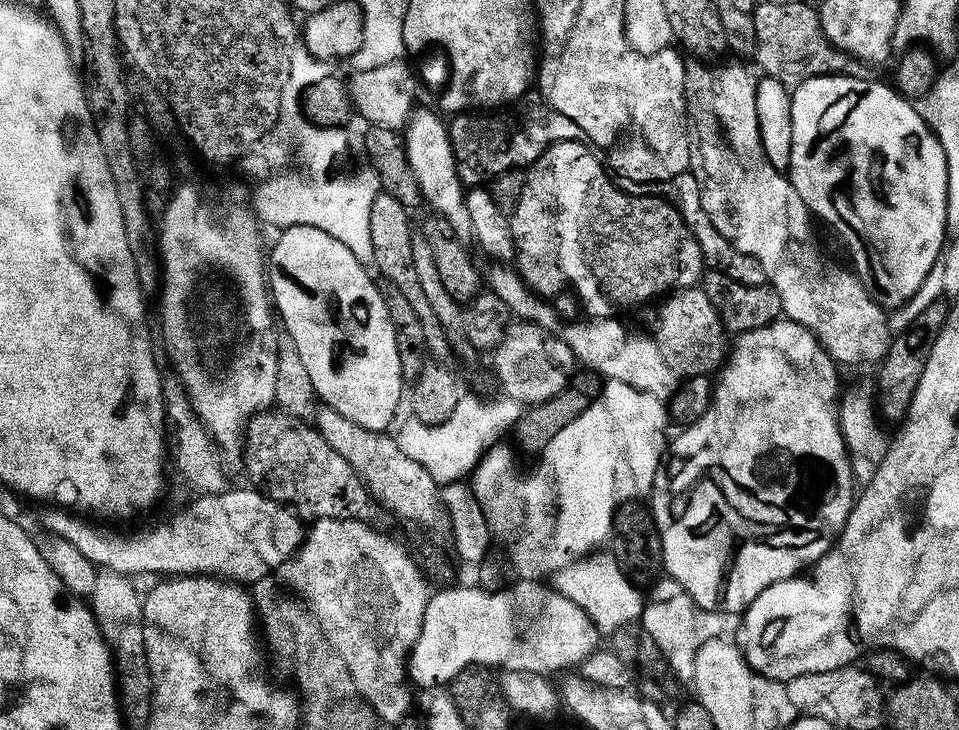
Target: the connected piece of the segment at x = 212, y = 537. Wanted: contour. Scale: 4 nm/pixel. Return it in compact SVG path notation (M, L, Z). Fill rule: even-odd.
M257 490L257 492L248 492L243 496L242 493L236 492L233 496L208 496L204 501L201 502L200 505L193 507L191 512L189 509L184 509L178 514L174 514L170 519L164 519L161 521L155 521L153 524L147 525L150 526L148 528L144 528L138 532L132 532L130 534L124 534L122 530L115 530L112 528L107 528L101 525L96 525L93 522L88 522L70 512L67 512L62 509L54 508L54 507L43 507L42 512L38 516L37 523L39 527L42 527L46 530L56 531L64 537L68 537L68 540L80 548L83 554L88 555L89 559L96 564L98 568L112 570L115 575L123 576L129 578L128 576L132 576L134 574L150 574L152 572L164 572L166 574L184 574L188 570L188 564L193 568L194 571L197 572L197 577L205 578L208 580L215 580L217 583L226 585L226 586L236 586L232 584L244 584L251 586L253 584L257 584L259 580L262 578L266 578L266 574L270 574L274 571L278 566L282 566L282 562L286 562L289 558L292 557L300 549L301 542L304 541L304 537L306 535L305 525L302 523L301 517L297 516L295 512L292 511L291 508L280 504L277 500L272 500L265 494L263 491Z

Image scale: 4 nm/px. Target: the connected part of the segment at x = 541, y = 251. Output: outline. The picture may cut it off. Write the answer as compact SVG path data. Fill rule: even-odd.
M579 139L574 140L563 140L562 142L558 142L557 144L550 144L547 148L544 149L544 153L540 155L533 164L528 165L526 169L527 176L525 178L525 188L522 190L522 196L518 199L517 208L510 215L510 219L512 222L512 241L514 242L514 246L516 247L514 253L514 264L520 273L521 280L524 281L525 284L528 285L529 288L532 289L533 292L536 293L537 296L541 298L553 298L558 293L565 291L569 287L570 284L580 284L580 290L578 289L579 299L583 302L583 311L587 317L591 319L611 319L617 317L622 310L628 310L630 308L634 308L646 301L648 301L651 296L656 296L655 298L663 297L665 294L671 293L673 290L679 290L681 288L695 288L697 285L701 283L702 277L706 271L706 265L704 263L704 255L702 254L702 250L698 246L698 242L694 238L694 234L690 231L690 229L686 226L686 222L681 220L679 212L677 212L675 206L673 204L669 204L667 200L664 199L663 196L659 194L653 194L653 196L627 196L626 193L623 192L620 188L615 188L612 185L613 177L610 175L609 169L605 167L602 163L601 157L597 155L595 151L587 143L581 142Z

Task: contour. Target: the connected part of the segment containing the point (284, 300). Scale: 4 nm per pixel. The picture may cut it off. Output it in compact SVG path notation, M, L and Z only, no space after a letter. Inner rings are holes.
M303 224L302 226L285 228L277 236L280 237L277 238L273 248L271 245L270 255L266 260L270 295L283 331L288 332L290 338L294 338L294 346L298 346L298 355L301 356L306 370L310 373L310 382L314 382L317 397L325 405L344 415L346 419L356 422L358 426L362 426L366 430L385 431L389 427L387 424L396 416L396 407L400 404L400 387L405 387L406 381L398 362L398 346L394 346L394 326L390 326L390 318L386 314L383 291L378 287L378 284L376 288L375 282L368 277L368 272L364 269L367 267L361 260L354 258L354 254L350 254L350 250L346 250L346 246L342 246L342 242L338 242L338 238L330 238L330 234L326 234L326 230L318 230L314 226Z

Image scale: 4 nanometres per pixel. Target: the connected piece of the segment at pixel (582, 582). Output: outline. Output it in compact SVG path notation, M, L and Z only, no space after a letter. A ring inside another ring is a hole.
M604 550L581 556L562 570L553 572L550 584L587 613L601 633L617 632L623 624L635 623L644 615L646 597L640 593L643 591L621 570L616 559Z

